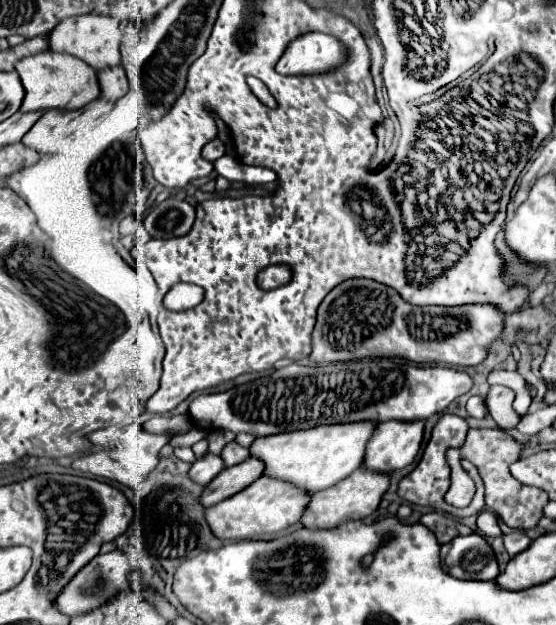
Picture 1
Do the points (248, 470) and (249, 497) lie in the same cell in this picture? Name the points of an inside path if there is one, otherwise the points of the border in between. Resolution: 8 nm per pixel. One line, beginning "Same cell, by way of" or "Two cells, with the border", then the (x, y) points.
Two cells, with the border (205, 509), (241, 492), (244, 488), (258, 480), (260, 476), (264, 475)

